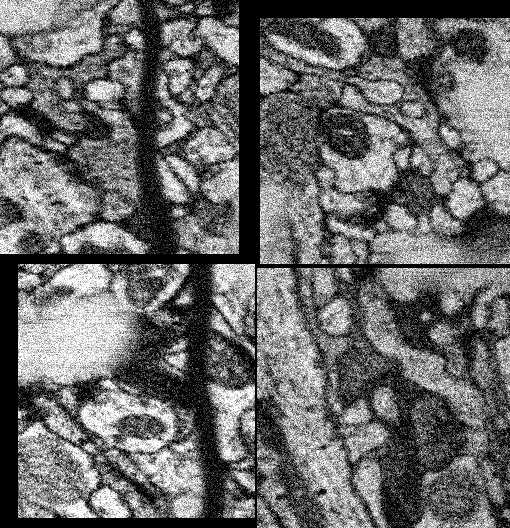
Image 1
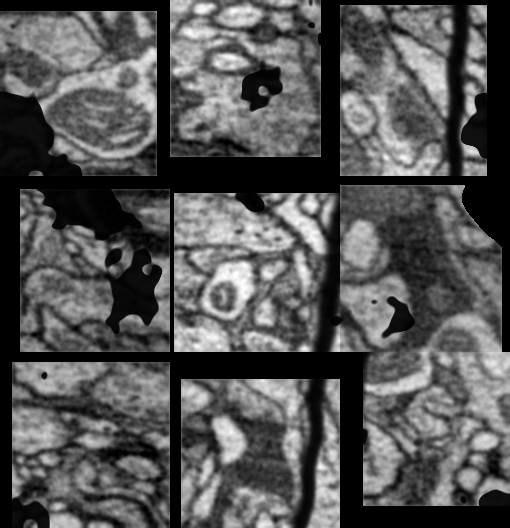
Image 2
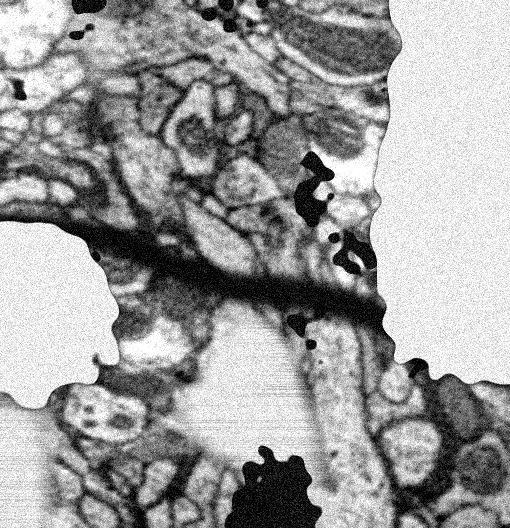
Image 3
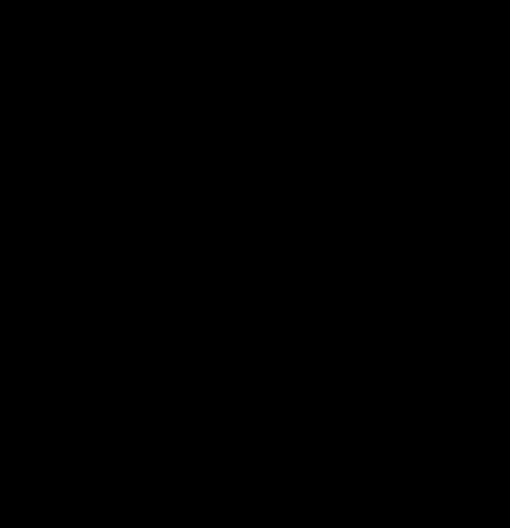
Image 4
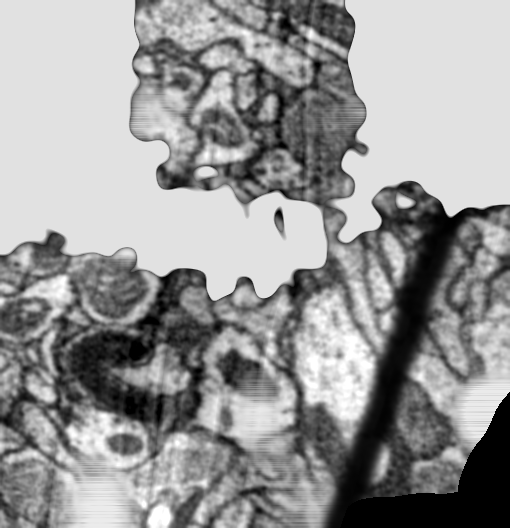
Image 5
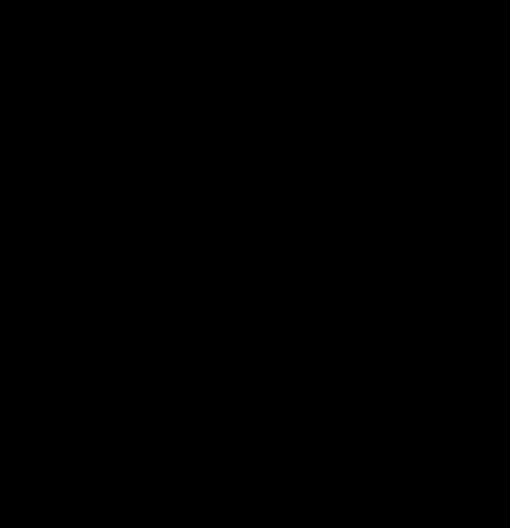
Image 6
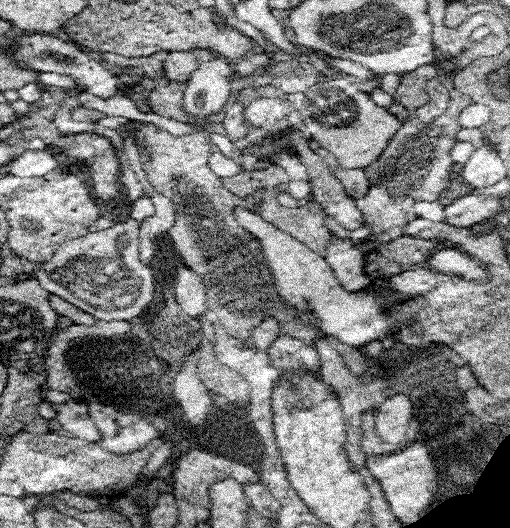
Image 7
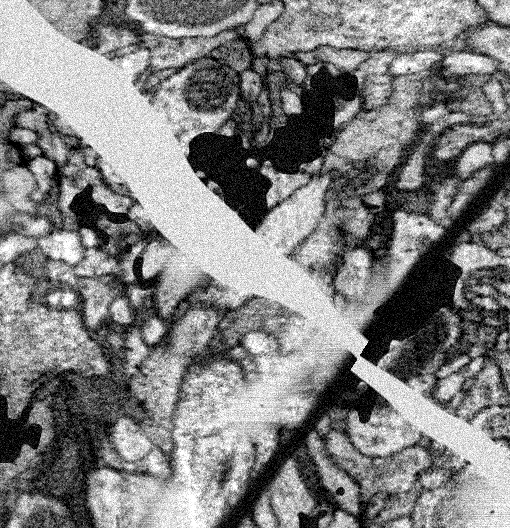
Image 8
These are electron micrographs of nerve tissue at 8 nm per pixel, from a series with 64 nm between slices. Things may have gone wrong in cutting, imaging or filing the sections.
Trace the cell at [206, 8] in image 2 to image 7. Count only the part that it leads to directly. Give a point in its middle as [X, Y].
[433, 211]

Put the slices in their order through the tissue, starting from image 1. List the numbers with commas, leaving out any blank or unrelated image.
1, 5, 3, 8, 2, 7

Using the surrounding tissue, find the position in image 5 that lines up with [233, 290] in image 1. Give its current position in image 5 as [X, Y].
[266, 309]

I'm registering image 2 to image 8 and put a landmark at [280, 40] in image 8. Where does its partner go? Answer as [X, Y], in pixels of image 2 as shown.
[285, 245]

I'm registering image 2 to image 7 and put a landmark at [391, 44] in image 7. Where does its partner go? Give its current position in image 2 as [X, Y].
[394, 370]

